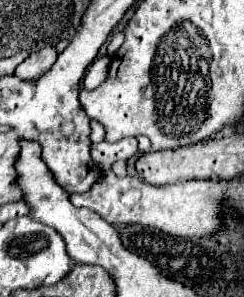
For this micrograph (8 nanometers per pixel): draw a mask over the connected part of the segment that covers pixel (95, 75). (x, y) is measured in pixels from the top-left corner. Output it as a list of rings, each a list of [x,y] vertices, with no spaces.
[[[108,56],[96,60],[96,62],[90,66],[88,74],[84,76],[84,88],[90,88],[90,90],[92,90],[92,88],[98,88],[98,86],[106,80],[108,66],[110,66],[110,58],[108,58]]]

